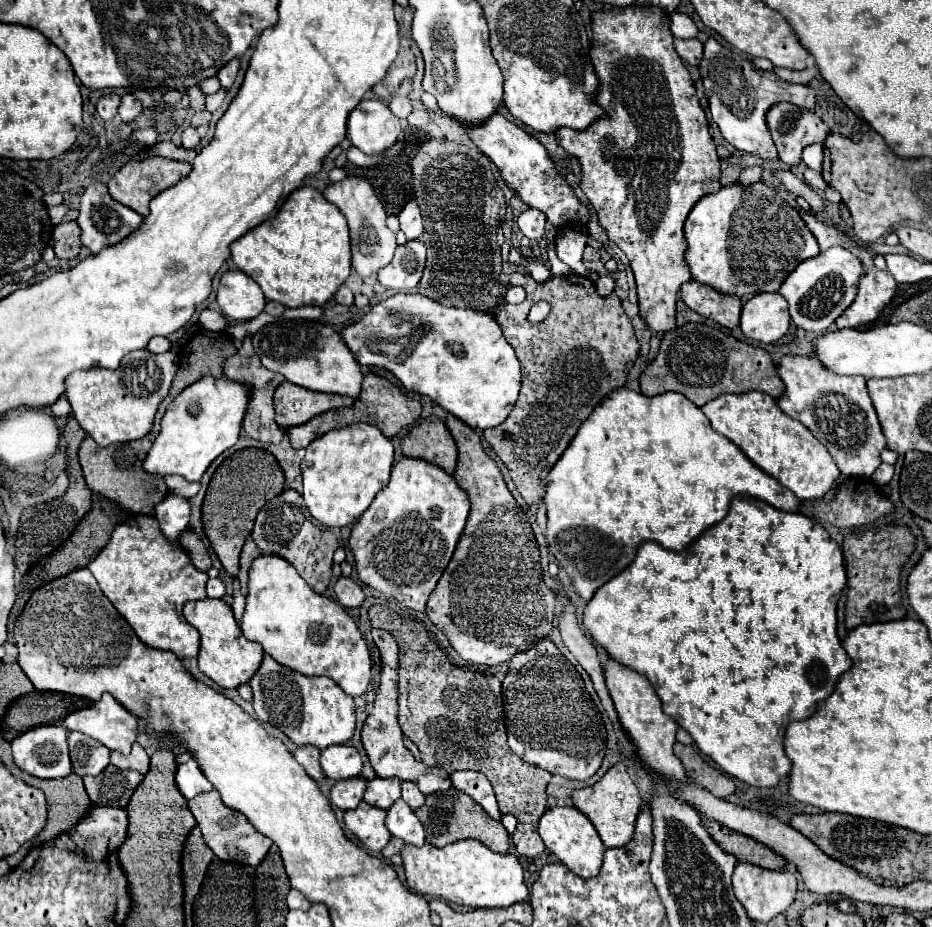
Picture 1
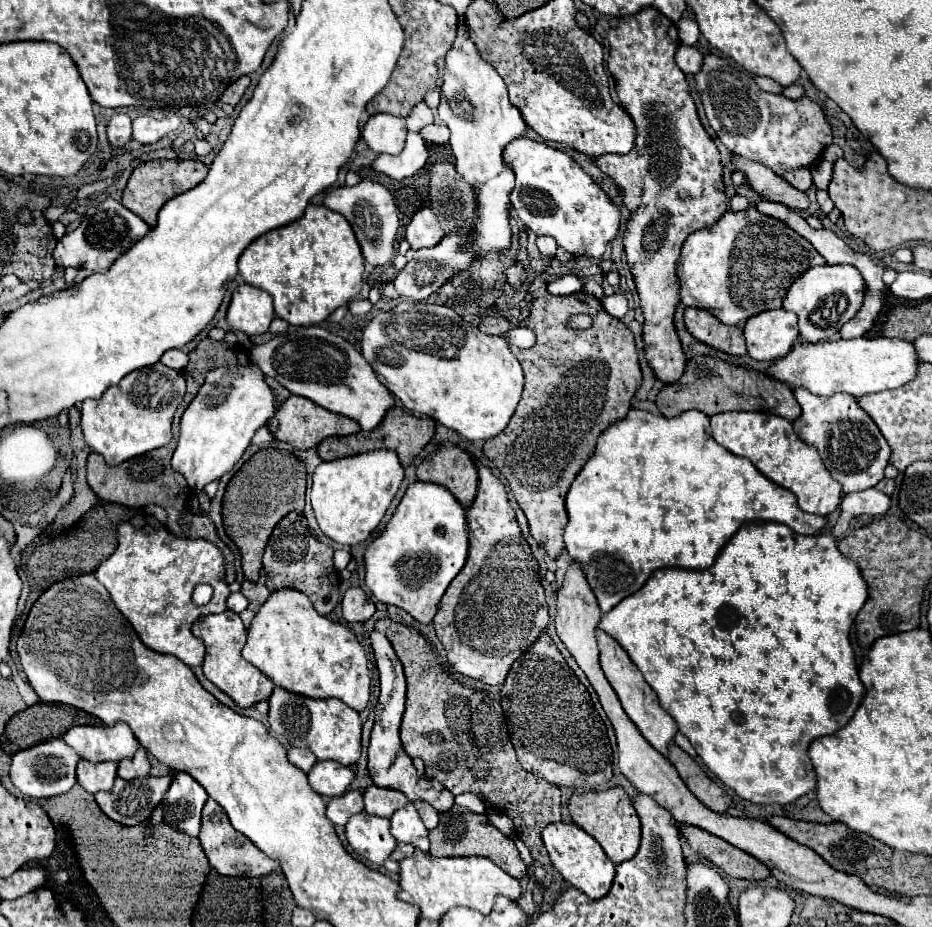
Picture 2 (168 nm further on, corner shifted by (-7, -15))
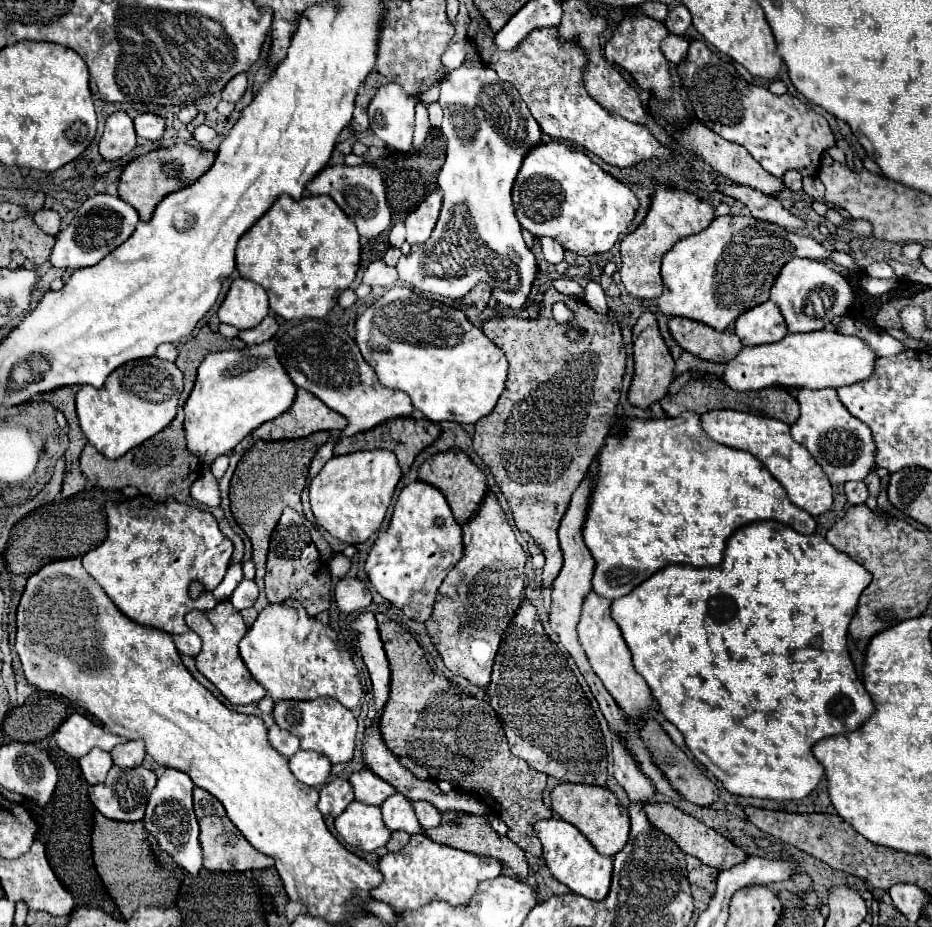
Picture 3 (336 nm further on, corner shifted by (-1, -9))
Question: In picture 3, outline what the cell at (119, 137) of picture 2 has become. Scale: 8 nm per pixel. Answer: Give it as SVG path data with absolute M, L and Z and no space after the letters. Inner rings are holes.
M116 112L106 120L104 134L100 138L100 156L104 160L120 160L136 148L134 122L126 112Z

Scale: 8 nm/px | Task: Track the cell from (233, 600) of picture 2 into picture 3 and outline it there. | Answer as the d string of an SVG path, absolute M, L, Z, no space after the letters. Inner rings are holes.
M242 580L238 584L238 588L234 590L234 594L230 596L230 602L236 610L244 610L244 608L252 608L254 602L258 598L258 586L254 580Z

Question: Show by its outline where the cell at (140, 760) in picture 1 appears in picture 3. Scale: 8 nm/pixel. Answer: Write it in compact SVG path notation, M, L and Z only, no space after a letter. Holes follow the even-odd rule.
M132 740L132 742L126 742L126 744L120 744L116 746L112 752L112 760L116 766L122 766L122 768L134 768L134 766L140 766L146 752L144 752L144 740Z

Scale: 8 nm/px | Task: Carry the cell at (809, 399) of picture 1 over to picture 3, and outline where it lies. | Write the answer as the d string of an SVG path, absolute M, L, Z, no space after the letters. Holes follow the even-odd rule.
M802 388L798 394L800 418L792 424L792 438L802 444L814 460L822 466L830 484L844 484L848 480L864 480L874 468L874 442L870 428L854 418L838 400L834 388L808 390Z

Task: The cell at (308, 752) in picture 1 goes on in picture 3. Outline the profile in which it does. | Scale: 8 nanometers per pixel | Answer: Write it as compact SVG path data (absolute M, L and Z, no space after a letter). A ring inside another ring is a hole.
M276 724L268 728L268 742L272 744L272 748L276 748L276 750L278 750L282 756L286 756L286 758L294 756L294 754L300 750L298 738L292 736L292 734L288 734L286 730L282 730L282 728L276 726Z

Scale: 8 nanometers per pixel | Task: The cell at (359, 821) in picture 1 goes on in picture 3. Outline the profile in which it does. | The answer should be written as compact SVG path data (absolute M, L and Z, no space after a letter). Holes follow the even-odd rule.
M356 800L334 820L334 826L348 844L364 852L374 852L390 840L390 830L382 822L380 808Z

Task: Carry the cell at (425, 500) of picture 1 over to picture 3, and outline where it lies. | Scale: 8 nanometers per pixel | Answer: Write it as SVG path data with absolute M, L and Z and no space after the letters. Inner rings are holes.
M412 482L402 488L390 526L372 546L366 560L366 574L382 598L398 606L408 618L426 622L432 614L440 584L462 558L462 530L452 518L446 498L426 482Z

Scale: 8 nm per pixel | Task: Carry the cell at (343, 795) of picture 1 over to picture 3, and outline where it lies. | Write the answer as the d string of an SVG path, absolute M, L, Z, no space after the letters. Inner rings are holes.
M334 778L332 782L328 782L322 790L320 790L320 800L318 800L318 810L322 814L330 814L330 816L340 816L344 812L344 808L354 800L354 792L352 792L352 784L348 780L342 778Z

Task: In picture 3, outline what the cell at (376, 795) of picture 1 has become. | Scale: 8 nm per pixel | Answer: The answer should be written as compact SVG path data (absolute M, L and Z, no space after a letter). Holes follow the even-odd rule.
M364 768L360 772L354 772L350 776L350 784L354 786L356 800L364 802L364 804L372 804L372 806L380 806L388 796L392 796L396 792L388 782L378 778L368 768Z

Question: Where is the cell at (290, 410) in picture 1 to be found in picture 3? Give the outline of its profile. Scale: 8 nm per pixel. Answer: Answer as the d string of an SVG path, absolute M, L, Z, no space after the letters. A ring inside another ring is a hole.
M298 388L296 400L288 412L272 422L258 426L252 432L252 438L258 440L288 440L288 438L304 438L320 430L342 430L346 426L346 418L334 410L330 410L320 398L304 388Z

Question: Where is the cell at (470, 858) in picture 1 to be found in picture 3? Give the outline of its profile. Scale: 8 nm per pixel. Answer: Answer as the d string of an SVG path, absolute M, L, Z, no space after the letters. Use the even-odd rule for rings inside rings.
M418 834L412 836L400 852L388 852L382 856L378 860L378 870L384 878L380 886L372 888L372 898L390 904L394 910L416 910L432 900L444 900L450 906L466 906L482 880L500 876L500 862L488 856L476 856L448 848L444 844L432 842L424 834Z

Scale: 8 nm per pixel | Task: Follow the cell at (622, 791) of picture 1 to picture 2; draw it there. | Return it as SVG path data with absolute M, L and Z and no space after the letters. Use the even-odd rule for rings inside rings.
M622 786L610 788L610 790L590 790L590 792L580 792L570 798L570 816L574 824L578 824L582 830L586 830L590 836L596 838L596 842L604 848L606 856L614 864L622 864L630 860L640 846L640 818L634 810L634 804L628 796L628 792Z

